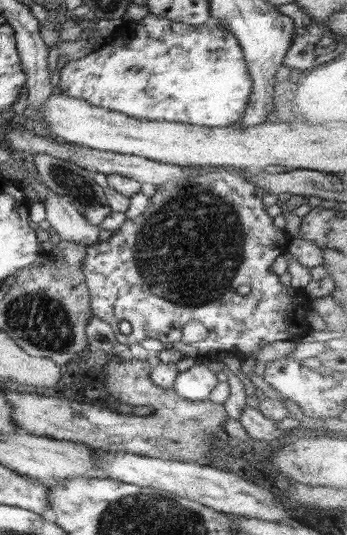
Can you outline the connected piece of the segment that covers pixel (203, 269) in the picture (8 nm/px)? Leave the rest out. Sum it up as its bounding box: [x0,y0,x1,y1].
[82,166,316,357]

